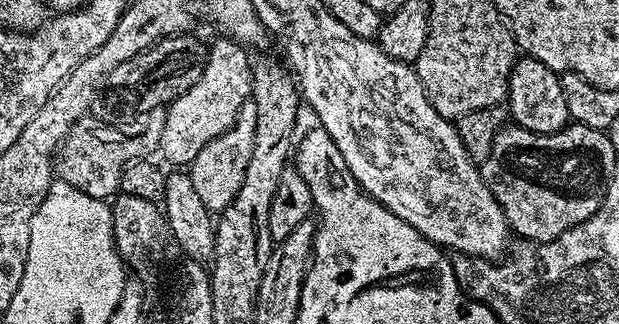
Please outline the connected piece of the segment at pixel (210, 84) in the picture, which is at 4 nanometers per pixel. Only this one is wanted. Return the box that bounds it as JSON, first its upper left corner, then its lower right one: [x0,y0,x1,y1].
[158,39,253,165]

